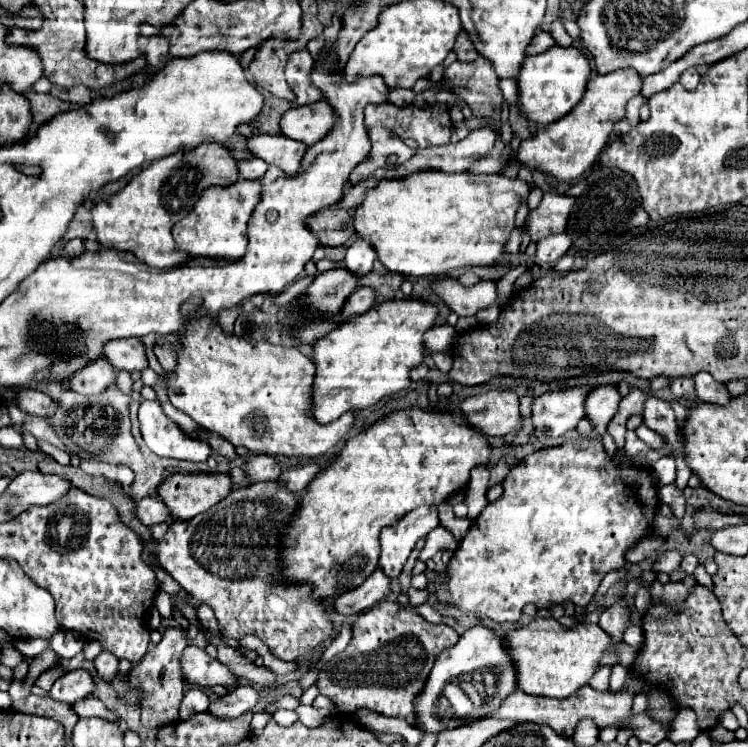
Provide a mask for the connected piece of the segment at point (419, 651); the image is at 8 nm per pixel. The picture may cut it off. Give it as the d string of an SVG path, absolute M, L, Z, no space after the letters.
M381 600L359 614L349 646L321 668L317 686L341 712L351 714L355 708L369 708L383 716L403 718L411 724L415 694L423 690L423 682L427 682L427 674L431 674L439 652L455 646L457 640L459 634L453 628L429 624L411 608Z

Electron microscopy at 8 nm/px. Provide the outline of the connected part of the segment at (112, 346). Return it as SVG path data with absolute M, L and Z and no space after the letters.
M139 338L111 340L105 344L105 358L119 370L143 370L147 368L145 344Z

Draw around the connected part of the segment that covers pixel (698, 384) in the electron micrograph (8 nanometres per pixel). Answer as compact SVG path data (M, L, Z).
M699 372L693 376L695 380L695 392L699 396L701 402L713 402L713 404L727 404L731 400L727 388L719 382L715 382L715 378L711 378L711 374L707 372Z

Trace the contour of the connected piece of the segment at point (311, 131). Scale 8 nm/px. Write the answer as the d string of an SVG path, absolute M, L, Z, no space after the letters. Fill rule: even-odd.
M321 100L307 106L295 106L287 110L281 118L281 132L287 138L315 144L319 138L325 138L331 132L331 126L339 122L339 114L331 110L331 106Z

